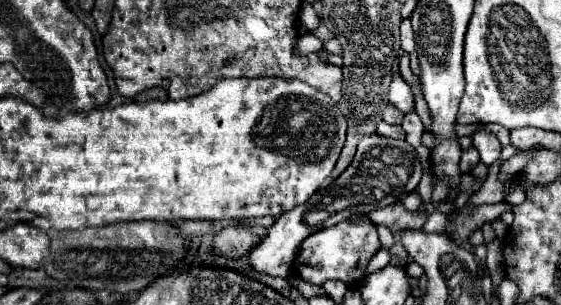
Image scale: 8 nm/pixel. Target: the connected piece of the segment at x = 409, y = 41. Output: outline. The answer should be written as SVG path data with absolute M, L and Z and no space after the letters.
M402 19L402 25L400 25L400 41L402 41L402 49L406 53L412 53L414 51L414 31L410 27L410 19Z

